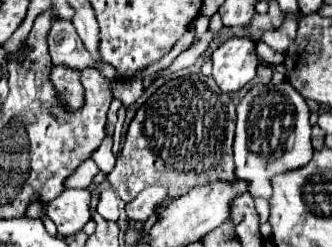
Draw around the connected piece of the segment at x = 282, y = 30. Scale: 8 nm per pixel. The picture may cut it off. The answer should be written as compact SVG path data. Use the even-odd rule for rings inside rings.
M285 19L279 29L265 31L261 35L261 41L267 43L273 51L287 51L287 47L291 47L291 43L295 43L295 31L297 31L297 21Z

